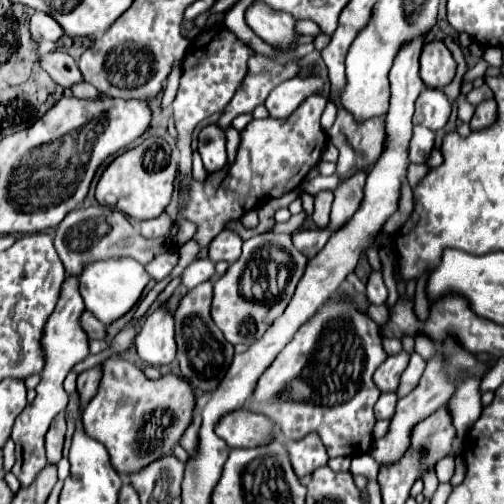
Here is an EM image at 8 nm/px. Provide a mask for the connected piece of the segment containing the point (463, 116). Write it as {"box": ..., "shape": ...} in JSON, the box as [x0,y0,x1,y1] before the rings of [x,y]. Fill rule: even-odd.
{"box":[457,94,475,122],"shape":[[[461,94],[457,99],[458,104],[458,118],[462,120],[462,122],[470,122],[474,111],[475,106],[471,105],[465,98],[465,95]]]}

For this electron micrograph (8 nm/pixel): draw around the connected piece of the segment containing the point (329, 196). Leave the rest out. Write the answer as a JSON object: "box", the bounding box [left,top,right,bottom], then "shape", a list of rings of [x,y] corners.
{"box":[313,191,333,227],"shape":[[[319,191],[315,195],[315,213],[313,221],[317,227],[325,227],[329,213],[331,213],[331,203],[333,203],[333,191]]]}

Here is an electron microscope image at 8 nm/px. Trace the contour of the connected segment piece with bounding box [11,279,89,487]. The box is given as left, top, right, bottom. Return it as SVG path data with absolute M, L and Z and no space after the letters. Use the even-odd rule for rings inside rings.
M67 279L61 287L61 297L55 307L55 311L49 315L45 327L43 327L43 337L41 337L41 349L43 349L43 359L45 365L41 369L41 381L37 385L37 397L33 403L29 403L19 417L15 419L13 425L13 441L15 441L15 465L11 473L21 481L23 487L31 485L37 473L47 465L45 459L45 433L51 425L51 419L67 407L67 393L63 389L63 381L71 367L79 361L83 361L89 355L89 343L87 335L83 335L83 329L79 327L79 313L83 313L83 299L79 295L79 283L77 279Z

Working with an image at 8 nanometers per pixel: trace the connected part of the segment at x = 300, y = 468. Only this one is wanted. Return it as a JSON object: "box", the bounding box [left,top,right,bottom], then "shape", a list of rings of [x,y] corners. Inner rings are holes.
{"box":[285,433,329,477],"shape":[[[311,433],[307,439],[301,441],[285,441],[285,449],[289,453],[289,461],[293,465],[293,471],[297,477],[309,475],[317,467],[327,465],[329,455],[319,439],[319,435]]]}

